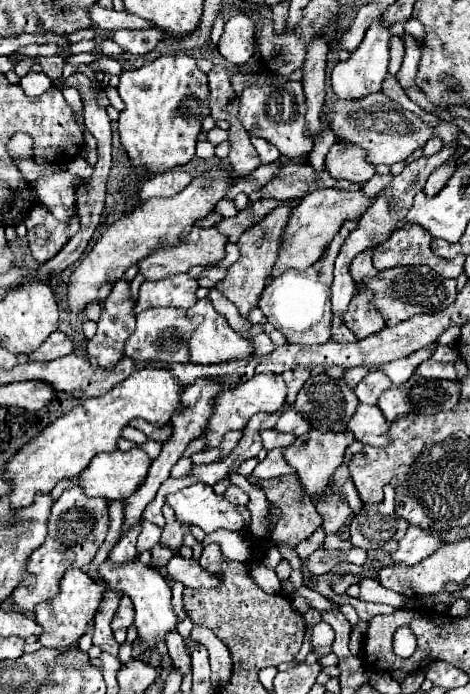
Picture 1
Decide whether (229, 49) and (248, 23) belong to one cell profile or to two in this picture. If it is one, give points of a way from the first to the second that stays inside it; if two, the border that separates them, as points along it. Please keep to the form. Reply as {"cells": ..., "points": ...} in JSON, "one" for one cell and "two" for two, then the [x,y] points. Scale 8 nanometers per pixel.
{"cells":"one","points":[[236,33]]}

